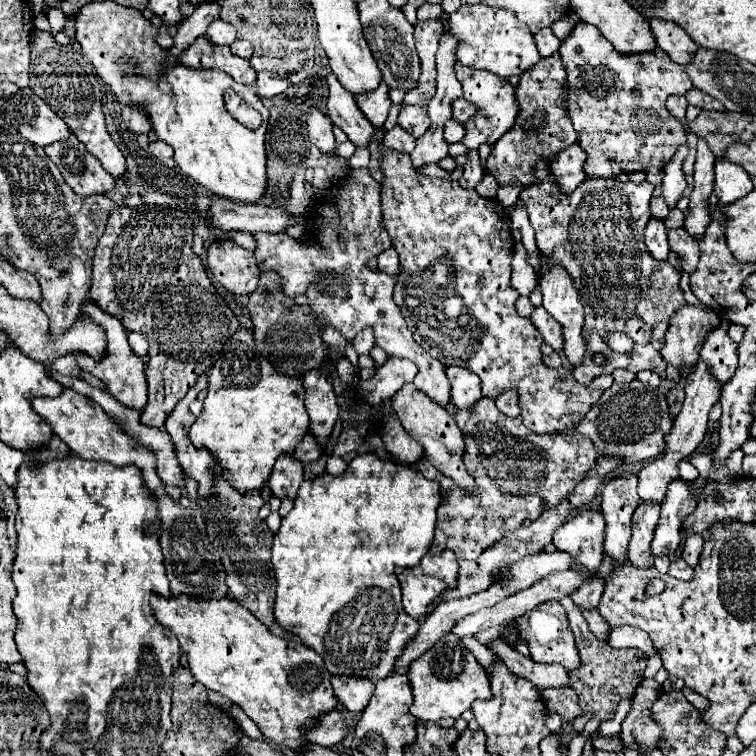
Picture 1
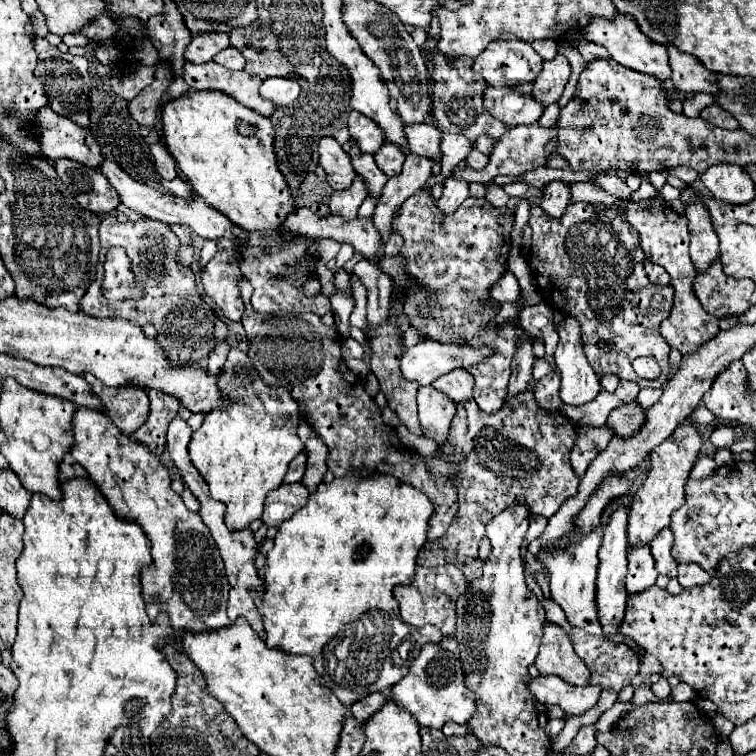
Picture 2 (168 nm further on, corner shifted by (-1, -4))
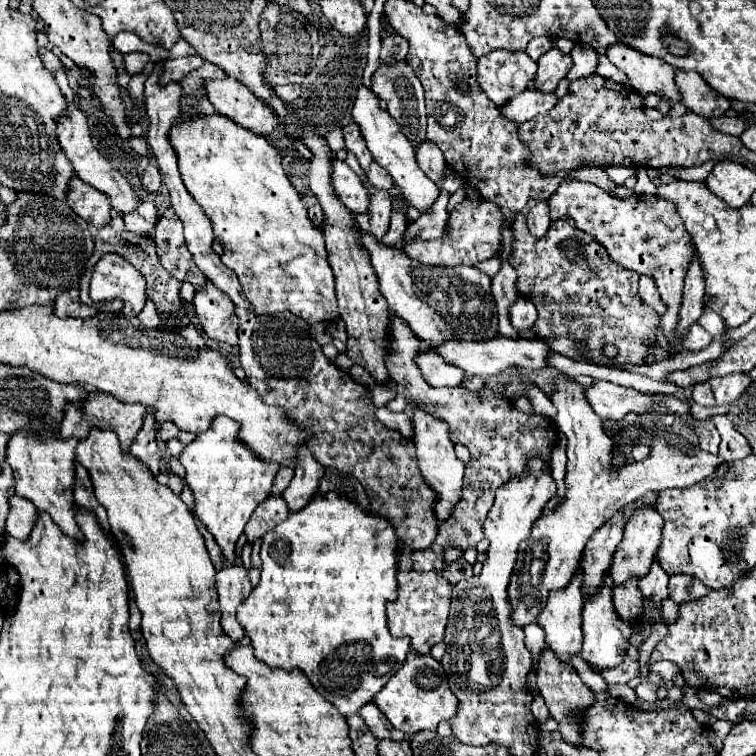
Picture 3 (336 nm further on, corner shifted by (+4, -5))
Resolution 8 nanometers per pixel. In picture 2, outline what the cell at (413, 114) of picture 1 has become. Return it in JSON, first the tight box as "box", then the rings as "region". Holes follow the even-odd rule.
{"box":[405,124,443,174],"region":[[[431,124],[407,126],[405,128],[411,152],[417,156],[425,156],[433,160],[433,174],[439,172],[441,166],[441,138],[443,134]]]}

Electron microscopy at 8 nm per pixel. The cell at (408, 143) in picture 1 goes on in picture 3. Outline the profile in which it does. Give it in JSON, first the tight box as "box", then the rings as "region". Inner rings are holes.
{"box":[368,161,394,189],"region":[[[376,161],[370,163],[370,169],[368,169],[368,181],[370,181],[372,185],[376,185],[378,189],[390,189],[390,187],[394,185],[390,173],[388,173],[382,165],[378,165]]]}

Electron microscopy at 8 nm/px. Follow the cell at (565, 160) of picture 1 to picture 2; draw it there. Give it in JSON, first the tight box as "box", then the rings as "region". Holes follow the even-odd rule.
{"box":[539,182,569,218],"region":[[[551,182],[543,190],[543,198],[539,206],[553,218],[563,216],[565,208],[569,204],[569,184],[565,182]]]}

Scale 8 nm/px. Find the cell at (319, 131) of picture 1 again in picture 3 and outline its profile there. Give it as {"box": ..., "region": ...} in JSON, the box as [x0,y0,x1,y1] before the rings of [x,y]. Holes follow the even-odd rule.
{"box":[332,157,368,213],"region":[[[336,157],[332,159],[332,187],[336,197],[352,213],[364,213],[368,209],[368,193],[358,175],[348,167],[346,161],[340,161]]]}

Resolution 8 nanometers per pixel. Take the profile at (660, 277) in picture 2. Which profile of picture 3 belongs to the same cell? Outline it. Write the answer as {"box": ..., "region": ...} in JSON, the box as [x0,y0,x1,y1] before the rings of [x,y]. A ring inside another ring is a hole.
{"box":[638,275,664,315],"region":[[[642,275],[640,277],[640,289],[638,289],[638,295],[654,309],[662,315],[664,311],[664,305],[662,305],[662,299],[658,297],[658,289],[656,289],[656,283],[654,283],[654,277],[650,275]]]}

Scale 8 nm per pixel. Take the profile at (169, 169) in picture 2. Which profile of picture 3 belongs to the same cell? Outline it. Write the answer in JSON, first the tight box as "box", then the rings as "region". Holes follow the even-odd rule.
{"box":[142,161,162,193],"region":[[[150,161],[150,165],[146,167],[144,171],[144,177],[142,177],[142,185],[148,193],[158,193],[160,191],[160,185],[162,185],[162,175],[160,175],[160,169],[156,165],[156,161]]]}

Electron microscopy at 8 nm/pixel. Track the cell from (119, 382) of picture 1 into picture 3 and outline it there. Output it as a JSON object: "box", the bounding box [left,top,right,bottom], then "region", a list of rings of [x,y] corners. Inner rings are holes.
{"box":[60,391,146,451],"region":[[[90,391],[90,393],[86,393],[86,399],[84,399],[84,401],[80,401],[80,403],[68,401],[68,403],[66,403],[66,407],[64,407],[64,417],[62,417],[62,421],[60,421],[60,435],[62,435],[64,439],[66,439],[66,437],[84,439],[84,437],[88,435],[90,425],[96,425],[96,427],[102,427],[102,429],[116,431],[118,437],[120,437],[120,443],[122,443],[122,451],[130,451],[130,445],[132,445],[136,433],[138,433],[140,427],[142,427],[144,413],[146,413],[146,409],[142,409],[142,405],[138,405],[138,403],[128,405],[128,403],[116,401],[114,397],[108,397],[108,395],[102,393],[102,391]]]}

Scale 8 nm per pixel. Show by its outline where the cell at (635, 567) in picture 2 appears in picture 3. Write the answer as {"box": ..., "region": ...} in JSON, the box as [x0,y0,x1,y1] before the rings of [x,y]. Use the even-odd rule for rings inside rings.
{"box":[614,577,644,621],"region":[[[630,577],[628,581],[614,587],[614,607],[618,609],[618,615],[624,621],[630,621],[632,617],[638,617],[644,613],[642,593],[638,589],[640,589],[638,577]]]}

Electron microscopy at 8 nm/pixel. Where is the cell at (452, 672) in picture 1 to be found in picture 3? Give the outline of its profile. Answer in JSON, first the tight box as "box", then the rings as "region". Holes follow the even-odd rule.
{"box":[372,651,458,735],"region":[[[410,651],[400,671],[390,677],[390,681],[372,701],[382,709],[382,713],[396,729],[408,735],[414,735],[424,729],[436,731],[442,719],[448,721],[458,713],[456,695],[450,691],[448,685],[438,685],[438,675],[444,675],[444,667],[432,655],[420,655]]]}

